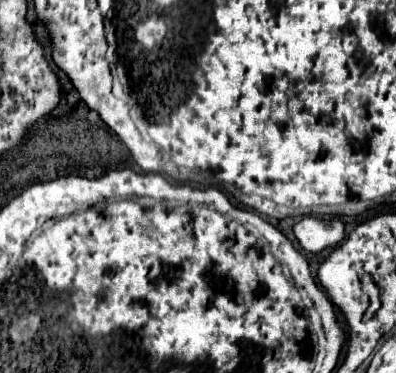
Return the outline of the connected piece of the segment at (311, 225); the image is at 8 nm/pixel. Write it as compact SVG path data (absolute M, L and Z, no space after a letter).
M306 216L294 226L294 236L306 252L322 252L344 240L344 224L340 220L324 220Z

